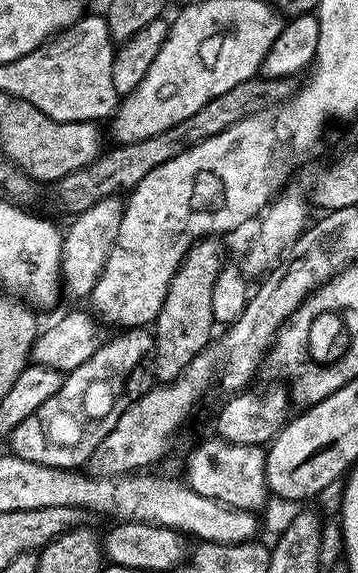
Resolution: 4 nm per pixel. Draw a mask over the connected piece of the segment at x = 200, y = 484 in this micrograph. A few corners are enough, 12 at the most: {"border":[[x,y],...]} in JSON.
{"border":[[210,437],[186,482],[202,497],[259,512],[270,499],[263,446]]}

